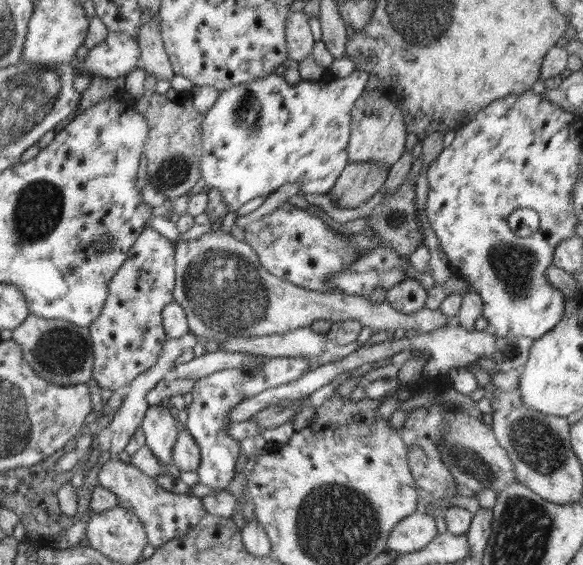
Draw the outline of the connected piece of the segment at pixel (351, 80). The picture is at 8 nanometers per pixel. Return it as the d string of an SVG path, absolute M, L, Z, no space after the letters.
M355 69L347 78L336 78L336 80L327 82L327 84L320 80L309 81L301 79L298 84L289 85L279 70L269 74L267 77L257 78L249 83L239 84L221 90L215 104L209 109L209 112L206 112L204 119L202 120L201 128L204 145L200 162L201 178L205 180L207 185L211 188L216 188L223 195L223 198L227 203L228 212L239 210L243 204L248 203L249 200L257 198L258 196L266 197L285 183L298 184L305 194L327 195L331 188L333 188L339 175L343 172L345 166L347 166L347 163L350 162L347 152L348 140L350 139L350 128L352 125L350 112L352 111L356 100L365 90L365 84L368 82L368 78L369 76L367 73Z

